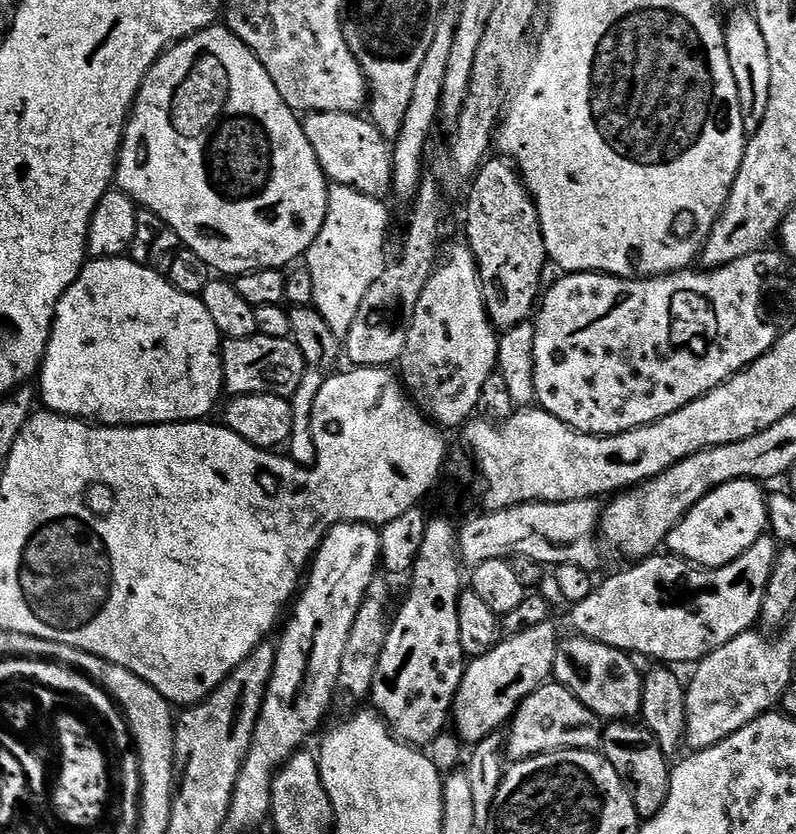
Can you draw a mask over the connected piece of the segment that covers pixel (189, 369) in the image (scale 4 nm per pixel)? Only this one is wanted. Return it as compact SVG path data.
M124 256L107 258L92 258L85 263L76 281L69 286L66 294L56 307L56 317L52 323L52 333L46 346L44 360L40 363L38 373L38 396L43 407L50 412L63 416L91 418L100 426L139 426L141 424L182 424L185 422L200 422L221 403L220 396L224 392L224 375L222 374L222 358L220 345L222 337L218 326L210 319L210 310L200 301L199 296L188 296L178 290L155 267L139 264Z

